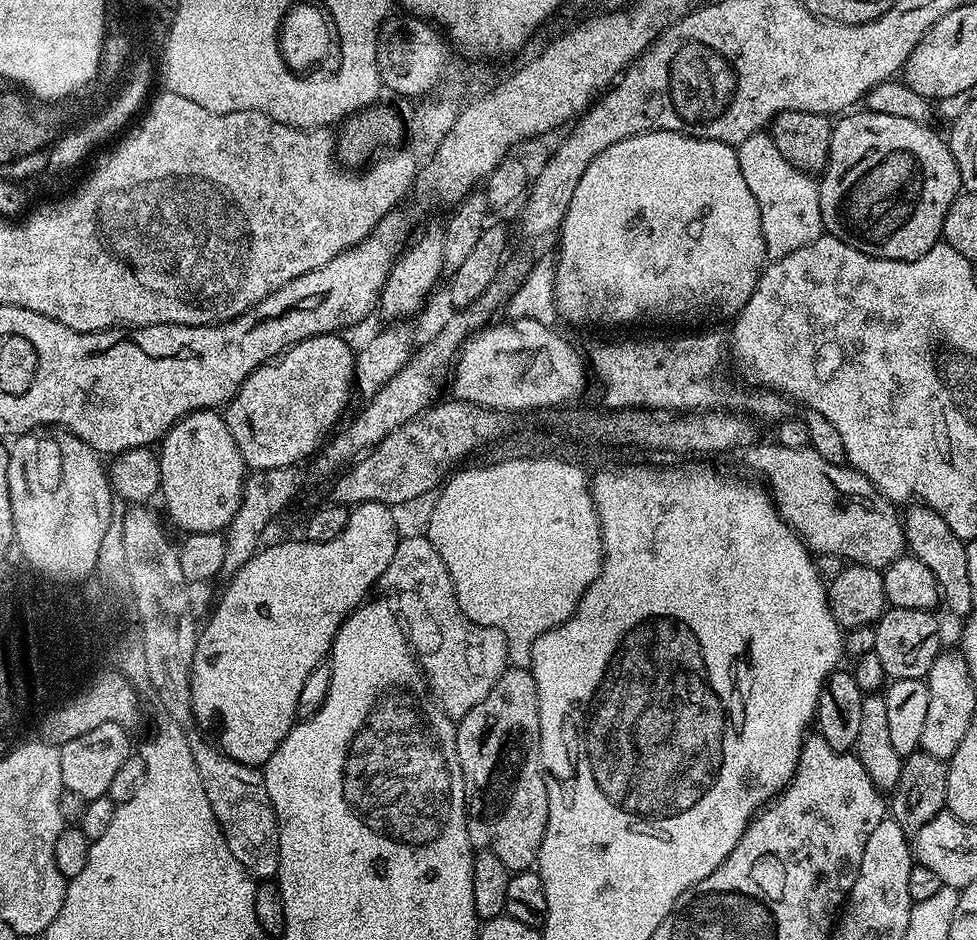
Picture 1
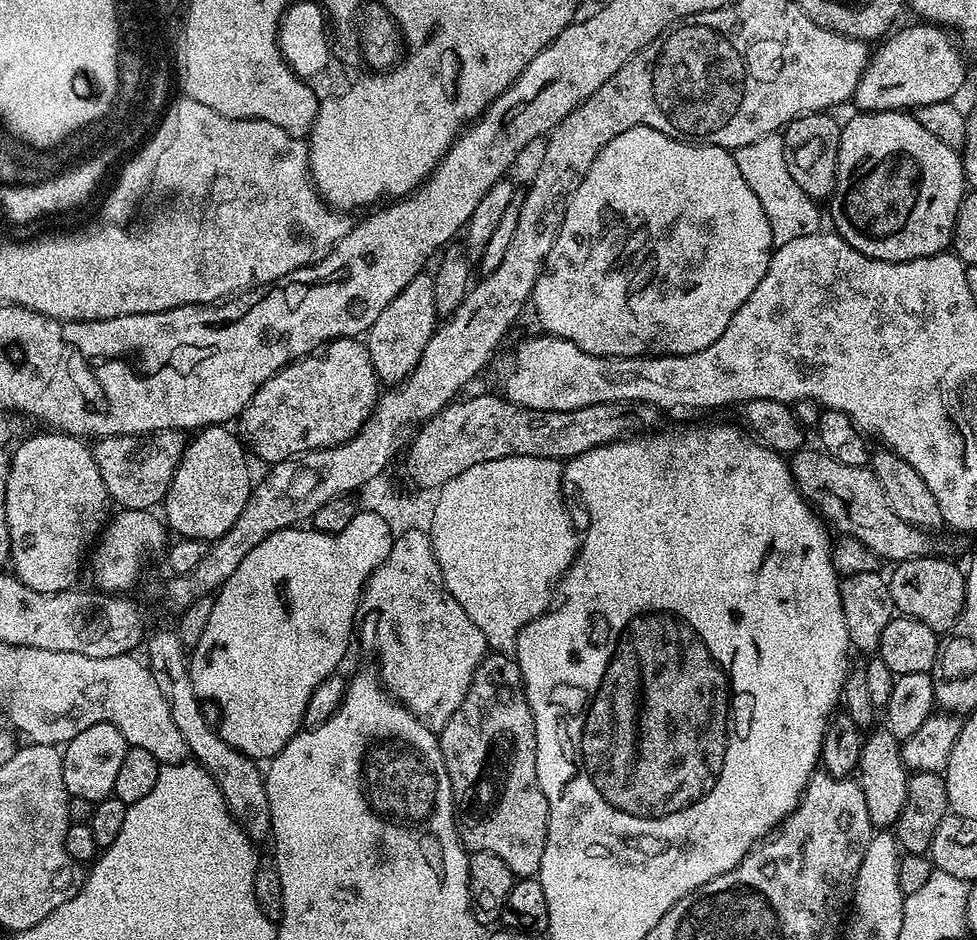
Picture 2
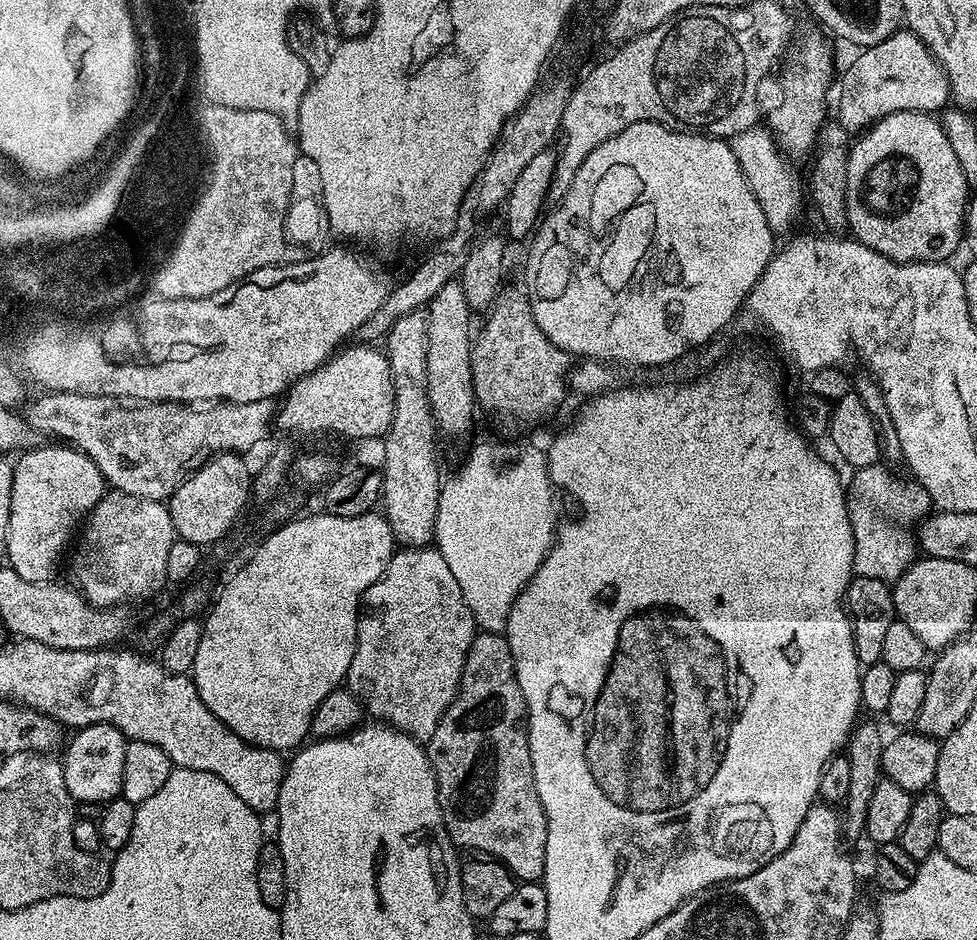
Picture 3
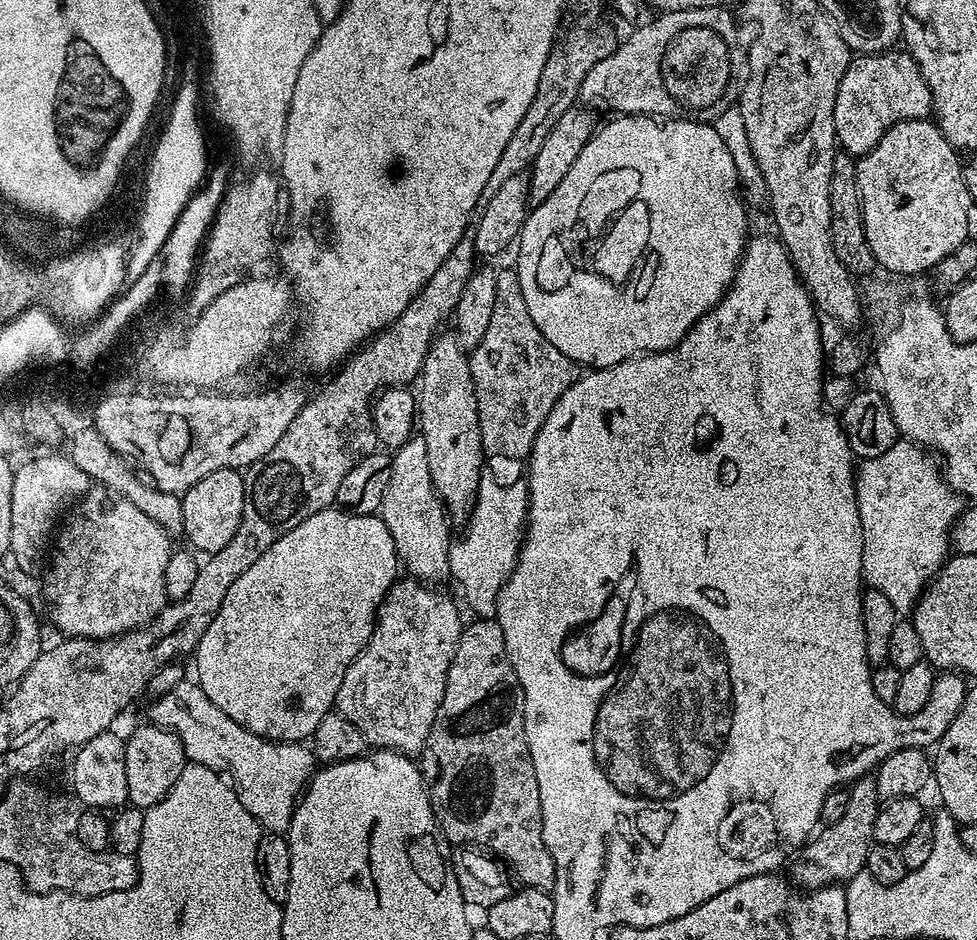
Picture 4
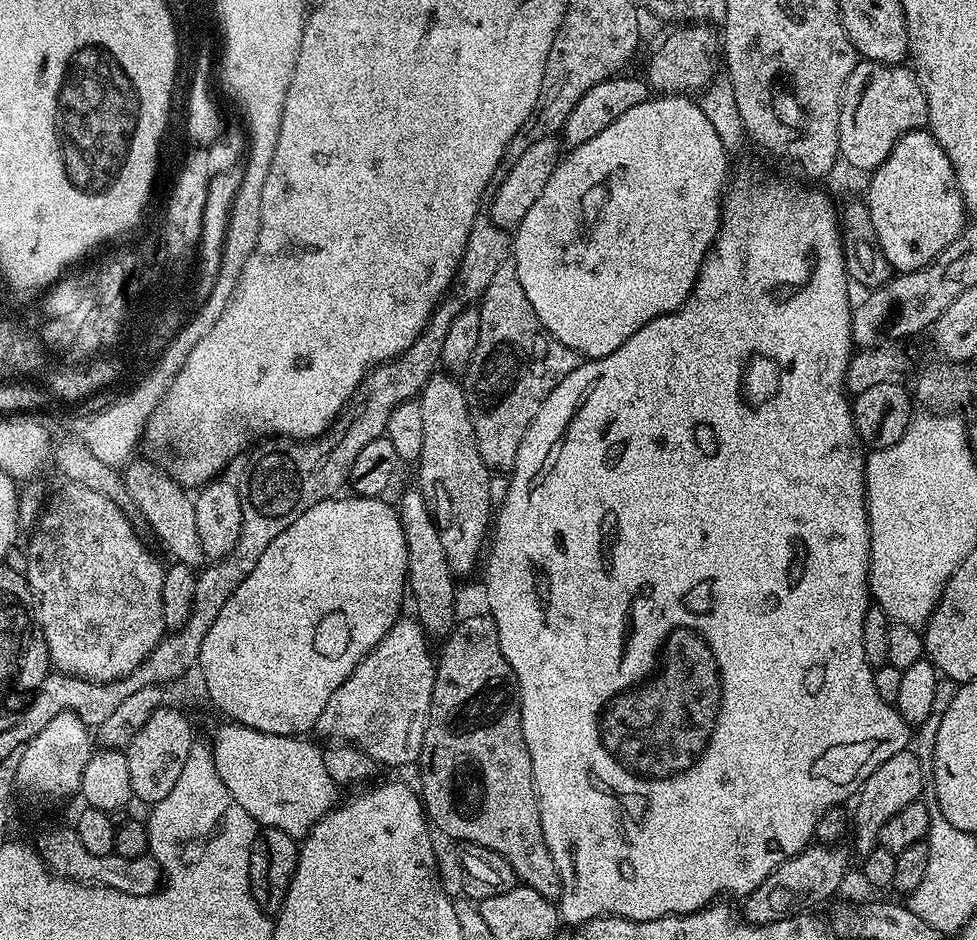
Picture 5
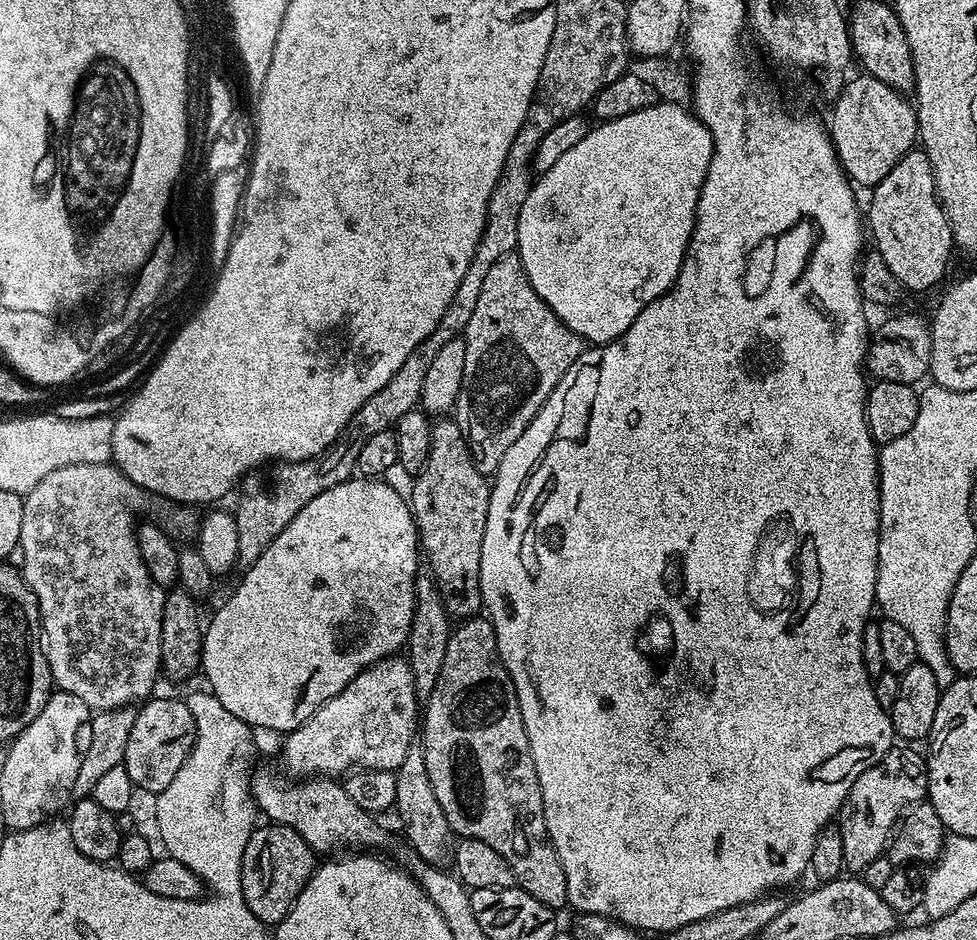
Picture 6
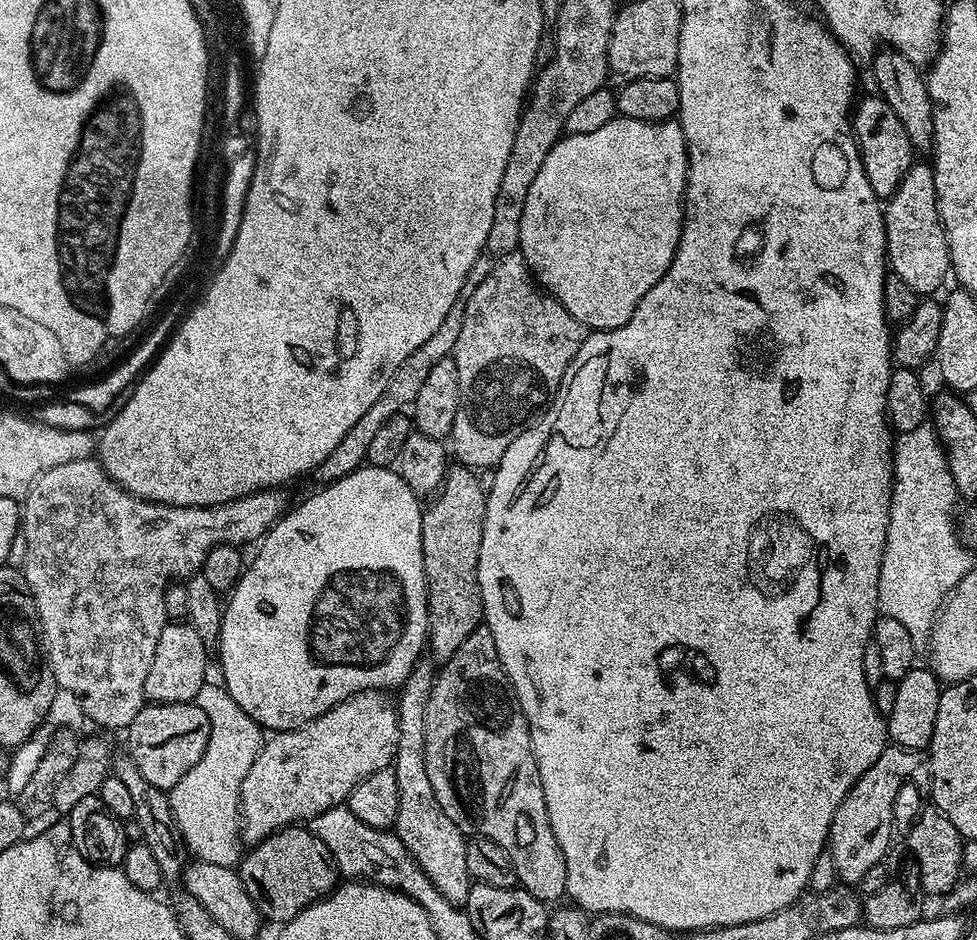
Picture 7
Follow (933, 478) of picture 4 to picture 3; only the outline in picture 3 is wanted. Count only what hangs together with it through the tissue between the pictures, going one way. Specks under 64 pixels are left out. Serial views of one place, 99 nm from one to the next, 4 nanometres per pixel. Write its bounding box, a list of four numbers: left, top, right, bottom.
[846,463,930,582]

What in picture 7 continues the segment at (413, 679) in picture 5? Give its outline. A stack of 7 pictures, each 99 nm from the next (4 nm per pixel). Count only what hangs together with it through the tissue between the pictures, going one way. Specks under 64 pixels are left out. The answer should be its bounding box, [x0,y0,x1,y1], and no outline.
[239,690,398,845]

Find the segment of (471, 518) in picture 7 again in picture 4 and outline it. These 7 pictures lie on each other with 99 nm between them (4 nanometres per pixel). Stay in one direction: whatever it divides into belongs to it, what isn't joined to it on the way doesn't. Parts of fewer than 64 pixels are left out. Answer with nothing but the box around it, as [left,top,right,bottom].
[418,334,486,521]

